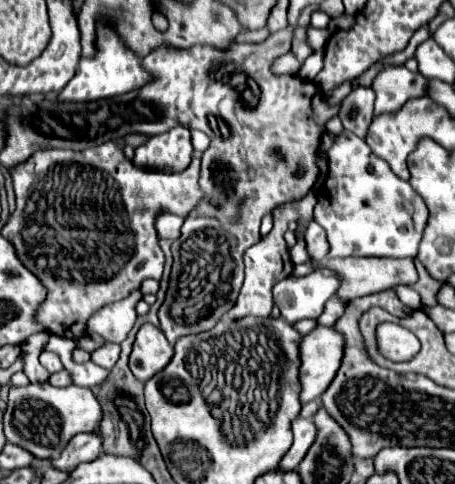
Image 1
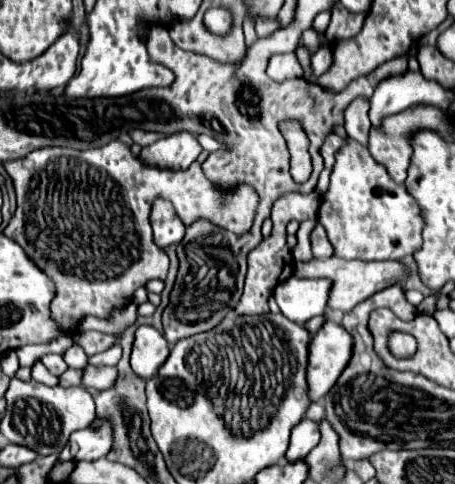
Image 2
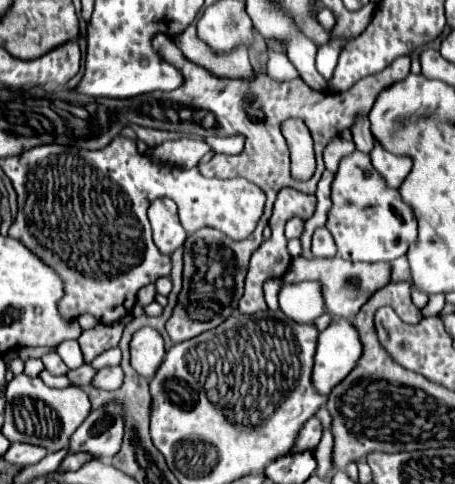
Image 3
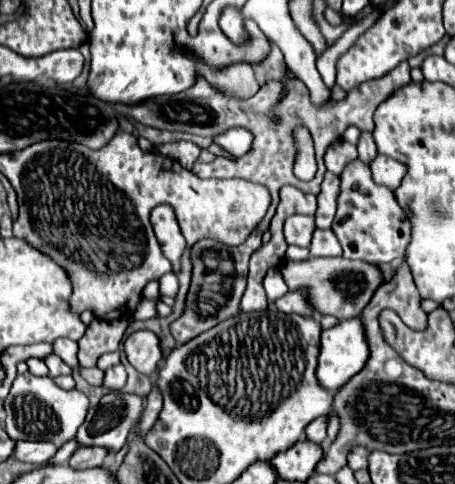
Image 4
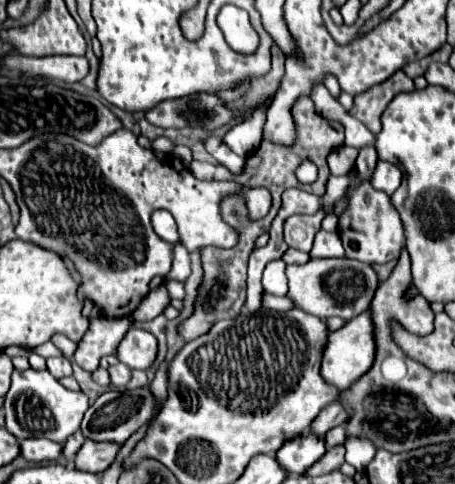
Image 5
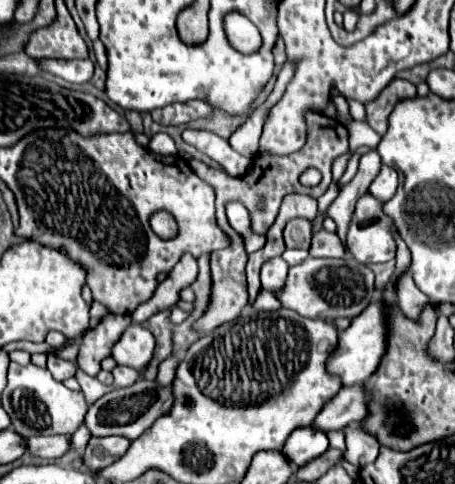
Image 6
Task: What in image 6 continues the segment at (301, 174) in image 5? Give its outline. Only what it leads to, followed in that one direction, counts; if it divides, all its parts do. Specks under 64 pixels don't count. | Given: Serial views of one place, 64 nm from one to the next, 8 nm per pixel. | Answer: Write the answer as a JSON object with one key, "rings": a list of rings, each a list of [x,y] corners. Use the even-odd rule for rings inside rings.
{"rings":[[[309,168],[300,176],[299,180],[301,184],[308,187],[316,186],[321,181],[321,174],[315,168]]]}

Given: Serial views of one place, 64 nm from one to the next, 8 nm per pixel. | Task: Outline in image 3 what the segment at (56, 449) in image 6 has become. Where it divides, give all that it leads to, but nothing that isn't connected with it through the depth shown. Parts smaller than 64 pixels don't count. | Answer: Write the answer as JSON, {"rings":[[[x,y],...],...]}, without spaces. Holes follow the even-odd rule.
{"rings":[[[12,444],[8,448],[4,460],[8,460],[10,464],[18,464],[18,466],[30,466],[30,464],[38,464],[46,454],[48,454],[48,450],[42,446]]]}

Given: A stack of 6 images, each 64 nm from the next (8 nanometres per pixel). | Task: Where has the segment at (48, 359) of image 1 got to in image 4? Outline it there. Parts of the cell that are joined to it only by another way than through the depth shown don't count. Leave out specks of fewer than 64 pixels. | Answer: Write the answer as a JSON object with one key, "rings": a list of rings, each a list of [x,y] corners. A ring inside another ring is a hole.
{"rings":[[[50,354],[44,362],[46,362],[52,378],[54,378],[54,376],[60,376],[60,374],[72,374],[70,366],[68,366],[60,356],[56,356],[56,354]]]}

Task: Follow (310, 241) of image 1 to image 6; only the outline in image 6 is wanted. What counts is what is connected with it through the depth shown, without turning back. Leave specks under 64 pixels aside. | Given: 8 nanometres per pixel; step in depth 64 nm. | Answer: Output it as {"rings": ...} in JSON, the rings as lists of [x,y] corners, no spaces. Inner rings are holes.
{"rings":[[[322,228],[312,236],[308,252],[310,256],[316,256],[316,258],[342,258],[344,246],[340,244],[340,238],[334,232],[328,232]]]}

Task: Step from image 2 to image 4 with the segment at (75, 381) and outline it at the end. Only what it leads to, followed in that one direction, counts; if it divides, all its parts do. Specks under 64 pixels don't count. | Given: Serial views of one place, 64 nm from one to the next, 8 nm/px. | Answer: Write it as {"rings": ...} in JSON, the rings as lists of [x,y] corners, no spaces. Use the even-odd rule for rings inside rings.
{"rings":[[[82,368],[82,376],[86,378],[86,382],[90,382],[94,386],[102,386],[104,370],[100,370],[100,368]]]}

